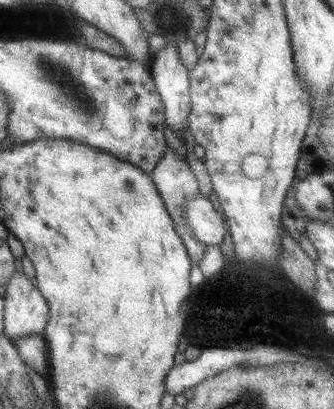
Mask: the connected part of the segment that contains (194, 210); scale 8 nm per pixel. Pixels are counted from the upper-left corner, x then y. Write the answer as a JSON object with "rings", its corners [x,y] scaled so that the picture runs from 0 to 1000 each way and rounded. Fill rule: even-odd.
{"rings":[[[593,472],[557,496],[557,543],[578,562],[581,579],[617,601],[668,594],[680,550],[623,479]]]}

